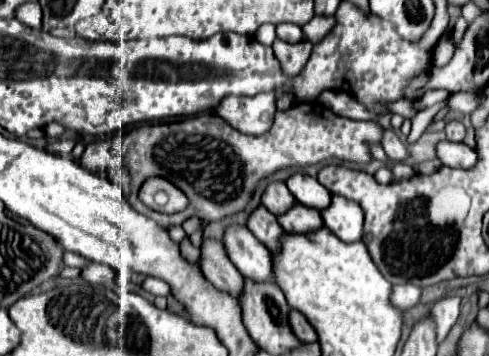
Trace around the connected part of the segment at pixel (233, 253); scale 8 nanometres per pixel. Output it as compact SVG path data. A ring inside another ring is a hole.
M230 226L224 236L224 246L228 258L244 278L250 278L254 282L274 280L272 254L268 254L268 248L260 240L256 240L248 228Z

